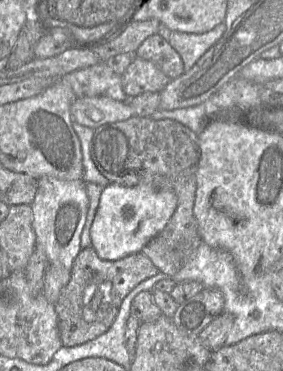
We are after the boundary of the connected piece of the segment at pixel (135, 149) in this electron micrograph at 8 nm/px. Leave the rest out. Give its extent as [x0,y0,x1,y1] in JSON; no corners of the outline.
[90,116,202,268]

